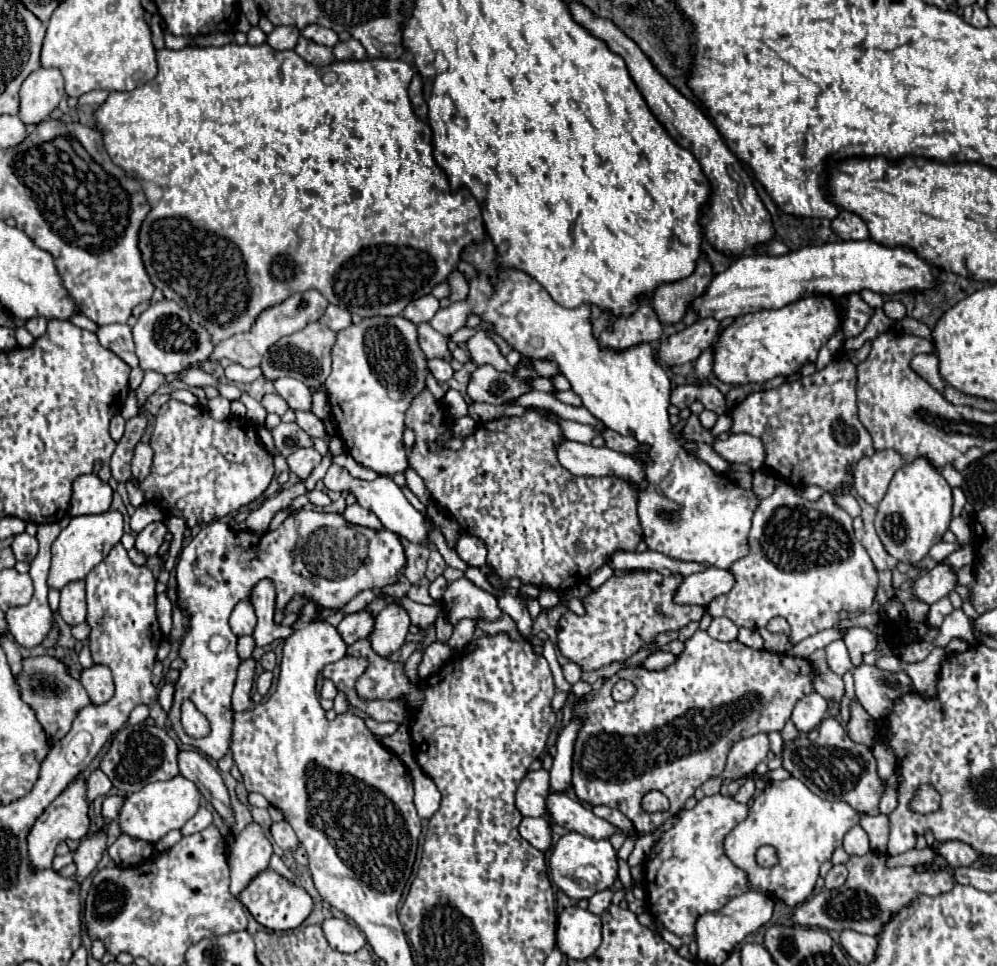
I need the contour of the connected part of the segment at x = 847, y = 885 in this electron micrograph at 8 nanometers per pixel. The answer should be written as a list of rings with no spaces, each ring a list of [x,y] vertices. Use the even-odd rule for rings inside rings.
[[[870,850],[864,856],[852,856],[846,862],[848,868],[848,880],[838,890],[824,890],[808,898],[804,904],[798,904],[792,910],[792,922],[796,926],[810,926],[810,928],[822,928],[822,930],[836,930],[842,932],[844,928],[856,930],[860,934],[876,936],[880,928],[890,920],[894,912],[910,904],[916,896],[928,894],[938,896],[942,892],[950,892],[954,888],[954,878],[942,870],[938,874],[926,870],[916,872],[914,868],[902,866],[902,868],[888,868],[884,864],[886,856]]]

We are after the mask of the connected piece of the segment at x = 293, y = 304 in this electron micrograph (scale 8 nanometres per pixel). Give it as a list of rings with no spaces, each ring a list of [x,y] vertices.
[[[316,290],[296,292],[296,294],[288,296],[284,302],[280,302],[278,306],[270,306],[270,308],[262,310],[262,314],[256,318],[254,326],[246,334],[234,334],[234,338],[226,338],[224,342],[220,342],[214,348],[212,358],[216,358],[216,360],[228,358],[228,360],[232,360],[236,364],[242,364],[246,368],[260,366],[262,356],[266,354],[266,350],[270,350],[270,346],[274,346],[274,342],[278,342],[282,336],[288,336],[288,334],[294,334],[294,332],[302,330],[310,322],[320,320],[320,316],[324,314],[326,306],[328,306],[328,300]]]

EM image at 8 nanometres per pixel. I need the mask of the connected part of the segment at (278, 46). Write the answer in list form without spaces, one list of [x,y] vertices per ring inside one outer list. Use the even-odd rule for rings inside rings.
[[[276,26],[270,34],[266,44],[274,50],[292,50],[296,46],[296,40],[300,36],[300,30],[294,26]]]

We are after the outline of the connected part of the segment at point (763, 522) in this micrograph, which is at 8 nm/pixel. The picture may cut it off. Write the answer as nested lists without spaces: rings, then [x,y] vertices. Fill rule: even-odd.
[[[778,486],[772,496],[760,500],[748,544],[750,554],[730,568],[736,576],[734,588],[728,596],[718,596],[708,604],[712,618],[726,616],[738,628],[762,628],[774,616],[782,616],[792,628],[790,642],[797,644],[820,630],[832,628],[842,610],[868,610],[874,600],[878,588],[876,568],[856,540],[850,514],[830,494],[810,502],[794,488]]]

